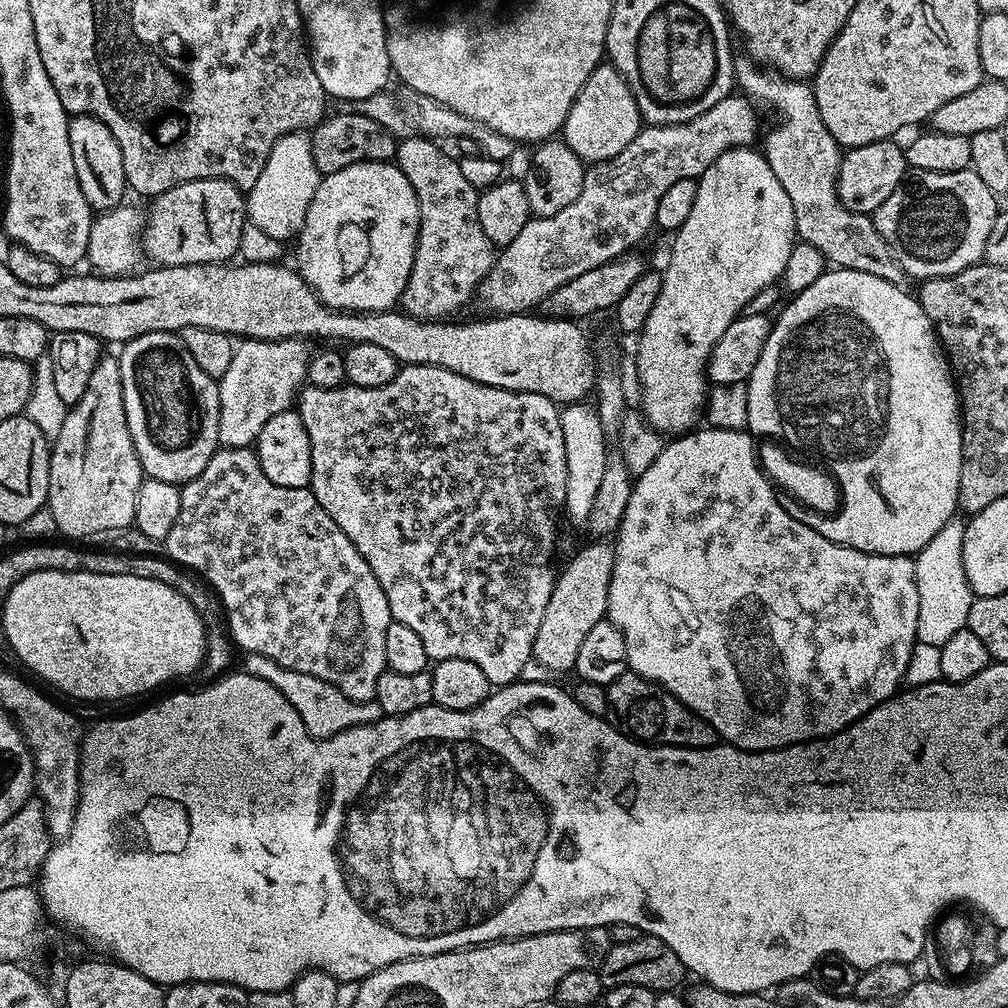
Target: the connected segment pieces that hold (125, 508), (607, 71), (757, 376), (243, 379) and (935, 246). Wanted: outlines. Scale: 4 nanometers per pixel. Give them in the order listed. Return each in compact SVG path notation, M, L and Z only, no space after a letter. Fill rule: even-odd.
M101 355L98 366L94 366L94 374L90 374L86 394L82 394L80 401L67 409L62 428L51 441L50 447L52 457L46 506L54 514L56 531L61 537L72 542L80 542L83 541L80 540L83 536L100 536L103 532L116 532L119 528L133 527L138 490L146 477L138 454L134 450L134 442L130 438L122 394L122 370L115 355Z
M601 62L586 78L586 86L574 98L574 106L570 106L570 114L566 114L566 122L562 129L562 141L582 160L585 165L601 164L613 160L634 138L642 127L638 102L634 102L634 94L622 78L622 74L611 62Z
M833 267L825 270L806 290L795 293L788 305L785 303L779 309L780 317L775 317L770 334L766 338L766 346L762 346L762 354L758 354L758 366L746 381L748 386L748 427L753 437L767 438L772 442L779 442L789 449L801 448L804 452L817 452L824 461L824 468L834 470L835 476L844 480L844 496L848 496L848 508L844 508L844 516L840 520L820 520L804 504L787 498L781 499L780 505L790 518L798 518L806 526L818 530L830 542L841 544L854 550L862 550L879 556L910 556L915 557L921 552L946 526L948 520L953 519L958 512L958 478L962 478L962 420L960 401L958 399L958 385L954 373L949 365L948 357L940 346L930 318L922 310L919 299L912 296L899 284L892 284L886 278L878 278L874 274L866 274L862 270Z
M303 339L249 340L236 344L234 359L218 381L220 393L220 442L226 448L246 448L255 445L262 426L274 414L289 411L297 403L301 388L308 379L310 351Z
M971 167L957 172L913 171L871 217L905 277L917 276L923 282L936 276L956 276L984 260L986 238L996 221L996 204L998 197Z

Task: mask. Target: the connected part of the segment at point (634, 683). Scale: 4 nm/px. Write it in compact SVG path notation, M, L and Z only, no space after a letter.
M625 670L613 684L607 685L611 723L619 728L624 735L630 736L642 744L665 748L710 748L717 743L718 737L714 726L710 726L710 722L706 722L686 707L675 691L667 692L662 685L655 684L654 681L647 680L646 677L639 676L638 673L632 671Z

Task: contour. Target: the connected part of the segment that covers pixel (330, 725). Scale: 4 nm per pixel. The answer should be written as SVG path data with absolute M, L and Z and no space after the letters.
M249 652L243 659L243 672L254 678L262 678L266 682L270 682L270 686L279 690L286 698L286 702L290 702L290 706L294 706L294 710L298 710L298 718L302 718L302 722L311 736L327 738L339 732L345 732L346 729L354 726L372 724L384 716L382 706L378 706L376 700L346 698L346 694L342 694L342 690L338 690L330 682L322 682L322 678L314 678L314 674L302 674L298 670L278 666L278 662L266 658L264 654Z

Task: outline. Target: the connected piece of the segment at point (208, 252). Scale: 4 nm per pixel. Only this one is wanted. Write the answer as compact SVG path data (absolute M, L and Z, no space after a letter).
M195 180L194 182L182 182L170 190L166 190L162 195L155 197L151 201L152 209L149 207L146 212L146 227L142 237L142 252L145 257L148 256L156 266L173 268L174 266L190 266L191 264L223 264L231 261L239 253L240 243L242 242L242 232L246 223L246 196L234 182L225 180Z

